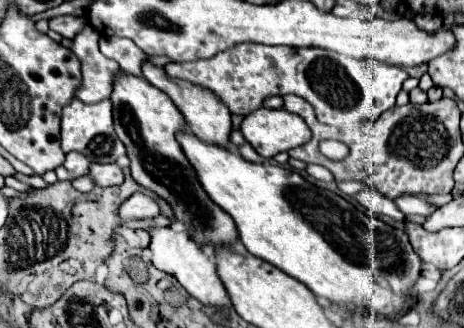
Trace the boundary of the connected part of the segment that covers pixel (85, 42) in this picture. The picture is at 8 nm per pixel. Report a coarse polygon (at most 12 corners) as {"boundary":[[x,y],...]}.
{"boundary":[[86,25],[70,47],[82,63],[76,97],[84,103],[108,99],[116,61],[100,53]]}

